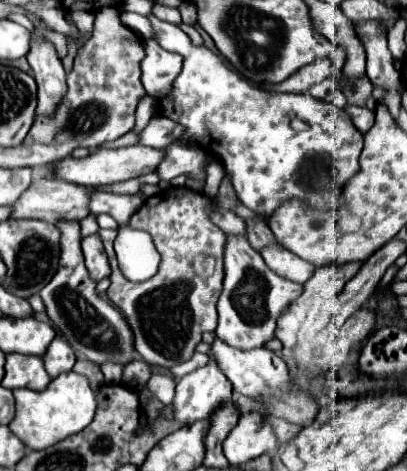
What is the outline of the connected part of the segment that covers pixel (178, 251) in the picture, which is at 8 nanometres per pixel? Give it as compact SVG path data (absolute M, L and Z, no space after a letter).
M168 188L162 190L154 196L150 196L140 210L131 217L130 226L140 228L150 232L162 262L154 278L146 282L130 282L124 278L124 274L118 268L116 253L114 251L114 240L116 229L99 229L98 236L104 242L106 254L110 258L112 266L112 284L110 284L110 302L122 310L126 316L126 322L130 324L134 332L134 346L136 352L152 366L162 366L162 368L172 368L184 360L188 360L194 354L196 344L200 342L202 332L206 330L216 330L218 322L218 312L216 312L216 300L222 290L222 278L224 278L224 268L222 268L222 256L224 256L224 242L226 234L210 222L208 212L204 210L204 196L196 190L190 188Z

